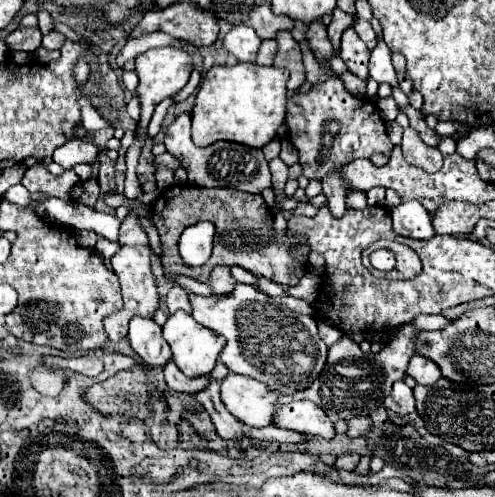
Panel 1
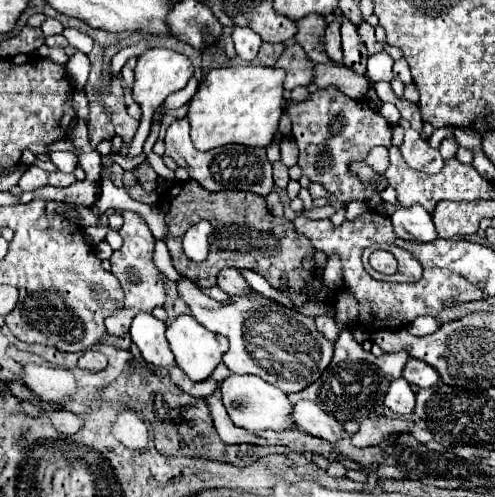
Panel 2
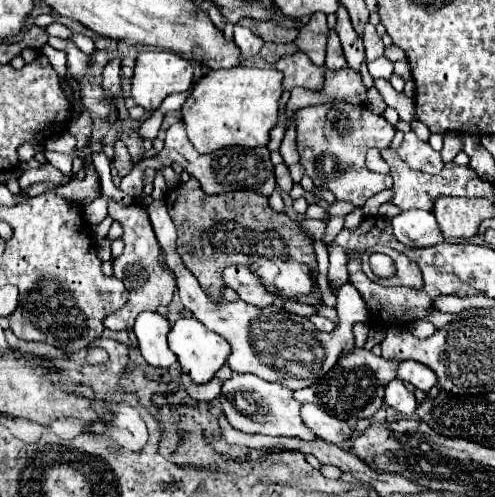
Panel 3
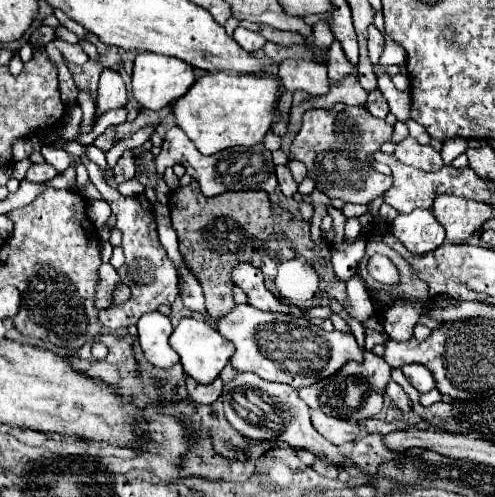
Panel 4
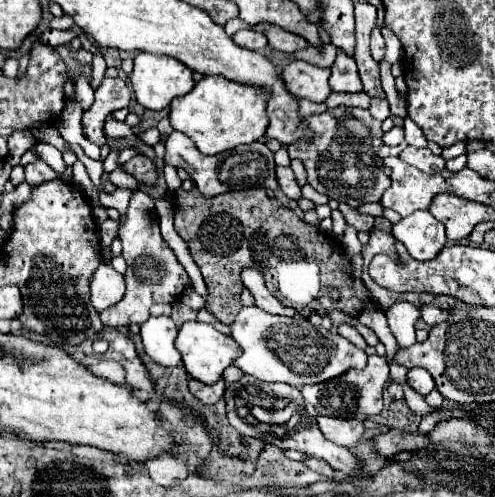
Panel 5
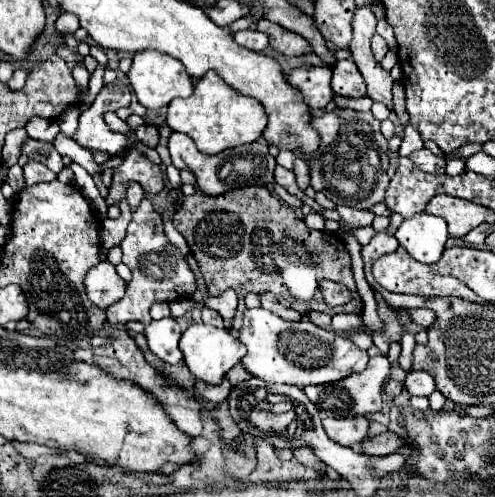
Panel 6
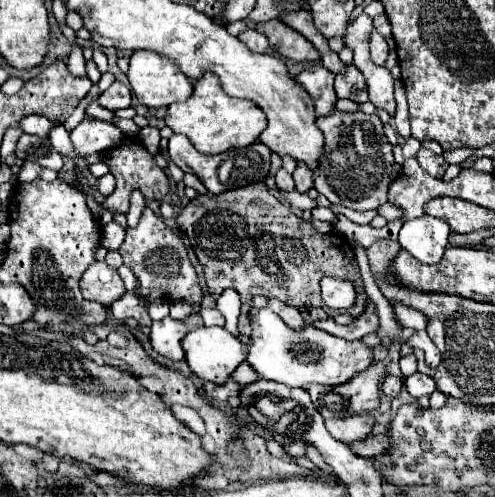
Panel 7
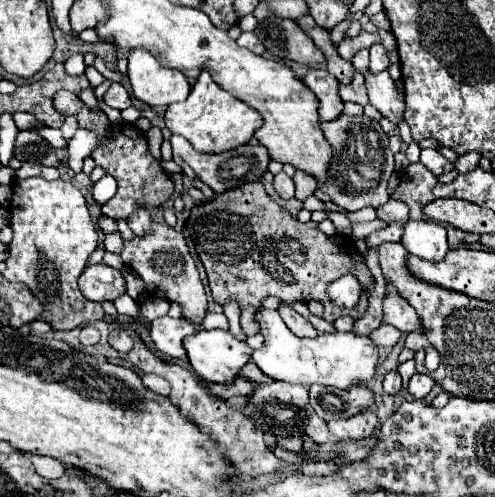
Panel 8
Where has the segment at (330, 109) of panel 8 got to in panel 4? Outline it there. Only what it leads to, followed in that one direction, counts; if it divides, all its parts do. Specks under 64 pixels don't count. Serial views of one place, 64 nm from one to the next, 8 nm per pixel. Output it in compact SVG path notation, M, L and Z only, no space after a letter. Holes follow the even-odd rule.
M284 60L278 68L278 76L282 80L284 90L288 92L302 90L310 96L322 96L330 90L326 74L328 68L324 64L304 60Z

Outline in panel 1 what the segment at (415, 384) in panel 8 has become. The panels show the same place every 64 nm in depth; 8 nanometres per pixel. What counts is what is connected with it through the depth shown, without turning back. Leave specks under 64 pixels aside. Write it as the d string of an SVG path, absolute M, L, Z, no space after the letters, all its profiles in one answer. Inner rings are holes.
M418 354L412 356L406 374L412 376L412 378L414 378L418 384L422 384L422 386L432 386L432 384L436 384L436 382L440 380L440 376L442 376L442 374L440 374L440 368L438 368L436 364L432 364L428 358L418 356Z

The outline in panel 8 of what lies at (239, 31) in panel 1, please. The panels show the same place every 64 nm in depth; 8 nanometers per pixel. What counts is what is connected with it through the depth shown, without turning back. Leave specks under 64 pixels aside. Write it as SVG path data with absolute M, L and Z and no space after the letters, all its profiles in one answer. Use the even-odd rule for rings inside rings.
M242 32L242 36L236 40L238 46L248 48L252 54L264 54L264 46L260 44L260 40L256 38L254 32Z

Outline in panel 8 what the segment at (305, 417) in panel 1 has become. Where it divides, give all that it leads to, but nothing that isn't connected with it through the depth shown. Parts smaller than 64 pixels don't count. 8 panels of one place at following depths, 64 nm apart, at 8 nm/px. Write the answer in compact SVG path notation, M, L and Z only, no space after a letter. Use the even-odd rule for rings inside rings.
M364 410L352 418L346 420L336 420L336 422L328 422L328 430L340 438L340 440L348 440L348 438L368 438L374 434L378 426L378 418L372 410Z

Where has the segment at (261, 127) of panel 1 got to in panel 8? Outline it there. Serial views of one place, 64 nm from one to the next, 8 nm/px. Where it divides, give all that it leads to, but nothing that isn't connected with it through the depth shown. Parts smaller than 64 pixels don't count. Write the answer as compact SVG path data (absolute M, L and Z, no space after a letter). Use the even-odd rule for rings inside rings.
M202 72L190 90L190 96L184 102L168 106L164 120L166 120L166 128L172 134L184 136L190 144L194 144L196 150L206 152L206 154L208 152L218 154L218 152L248 144L248 140L254 136L256 128L260 126L262 116L258 116L258 112L252 110L242 100L224 92L212 80L212 76L208 72Z

